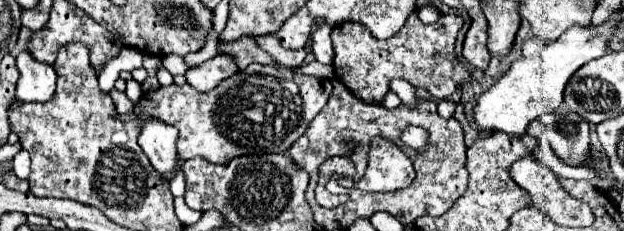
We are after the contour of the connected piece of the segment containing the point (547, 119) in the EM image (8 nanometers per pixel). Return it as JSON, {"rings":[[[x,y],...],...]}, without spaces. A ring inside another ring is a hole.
{"rings":[[[558,112],[540,116],[540,120],[534,120],[528,126],[528,132],[532,132],[540,140],[548,140],[550,146],[552,146],[552,150],[554,150],[554,154],[562,162],[566,162],[568,166],[596,170],[594,162],[596,162],[596,154],[598,152],[592,148],[592,142],[590,142],[590,126],[588,126],[588,122],[582,116],[576,116],[576,112],[568,112],[564,116],[560,116]]]}

